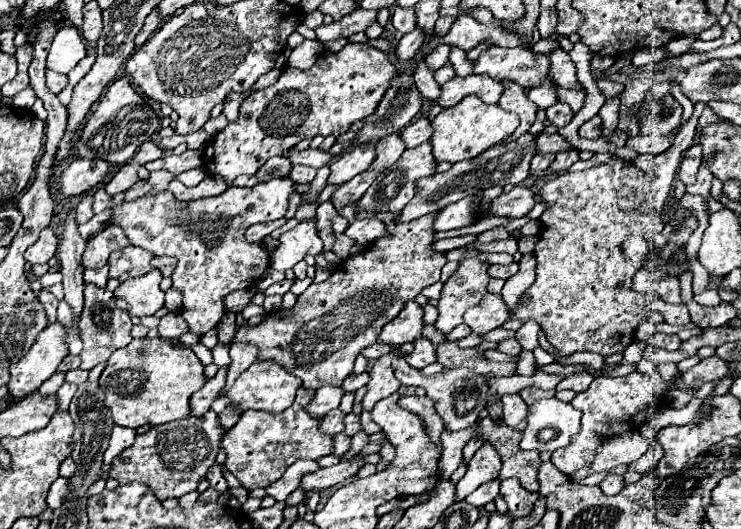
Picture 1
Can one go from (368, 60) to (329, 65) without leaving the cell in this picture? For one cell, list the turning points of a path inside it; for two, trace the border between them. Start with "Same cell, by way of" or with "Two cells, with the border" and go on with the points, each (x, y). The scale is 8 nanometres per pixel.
Same cell, by way of (349, 67)

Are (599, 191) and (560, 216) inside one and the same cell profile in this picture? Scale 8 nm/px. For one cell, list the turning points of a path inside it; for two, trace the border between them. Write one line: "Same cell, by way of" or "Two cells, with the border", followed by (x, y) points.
Same cell, by way of (584, 212), (572, 219)

